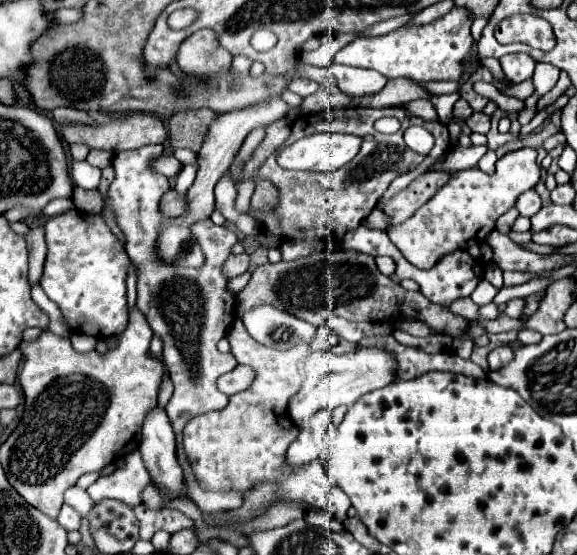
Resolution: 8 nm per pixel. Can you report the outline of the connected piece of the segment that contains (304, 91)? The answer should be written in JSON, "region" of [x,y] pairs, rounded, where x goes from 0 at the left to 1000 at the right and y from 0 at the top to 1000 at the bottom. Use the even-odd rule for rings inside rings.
{"region":[[[522,146],[522,150],[504,150],[501,160],[522,175],[536,175],[542,168],[549,168],[553,160],[553,150],[549,146]]]}

